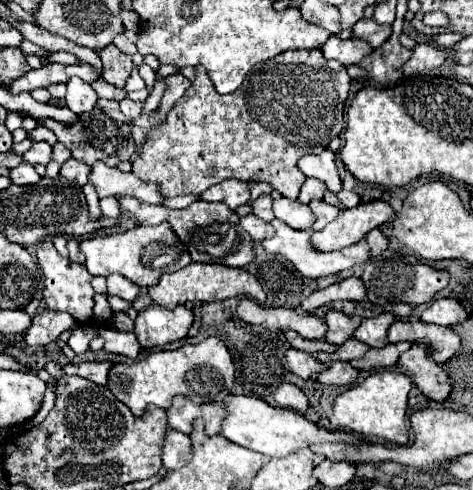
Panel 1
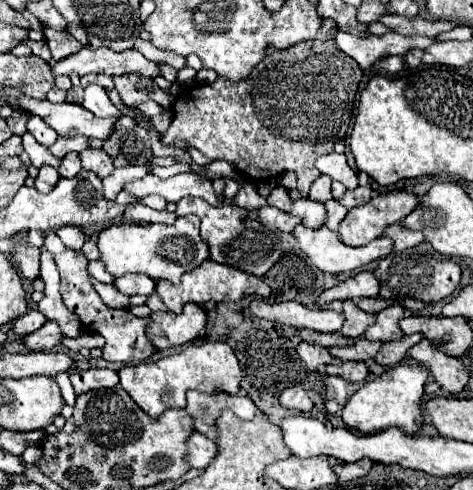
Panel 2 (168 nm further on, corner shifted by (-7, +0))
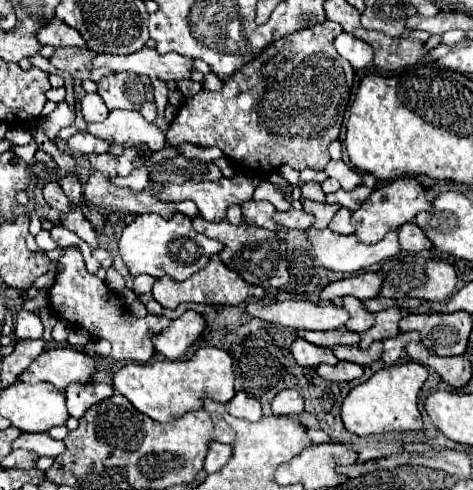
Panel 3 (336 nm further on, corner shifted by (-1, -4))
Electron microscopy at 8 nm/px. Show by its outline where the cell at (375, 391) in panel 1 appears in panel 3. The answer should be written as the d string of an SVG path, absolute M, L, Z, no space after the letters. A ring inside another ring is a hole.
M415 361L379 369L365 383L353 387L351 393L347 395L345 407L341 407L341 417L343 417L347 431L351 431L355 435L381 435L381 433L389 433L389 431L419 431L423 427L423 419L417 409L417 397L419 397L419 391L425 381L427 381L427 367L423 367L421 363L415 363Z

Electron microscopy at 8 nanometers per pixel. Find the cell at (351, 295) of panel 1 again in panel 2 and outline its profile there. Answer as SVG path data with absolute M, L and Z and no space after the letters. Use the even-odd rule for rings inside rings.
M361 271L355 277L339 283L337 287L323 291L317 299L317 305L323 307L323 305L327 305L335 299L357 301L357 299L363 299L363 297L375 297L377 293L379 293L379 281L375 279L375 275L369 273L369 271Z

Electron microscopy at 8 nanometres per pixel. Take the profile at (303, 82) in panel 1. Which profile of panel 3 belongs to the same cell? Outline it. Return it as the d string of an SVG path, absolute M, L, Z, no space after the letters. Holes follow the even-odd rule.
M323 21L321 25L313 25L313 29L301 29L289 37L273 41L273 45L267 45L259 57L233 73L221 91L203 89L189 97L167 129L167 143L219 147L227 159L257 175L275 171L281 165L289 165L299 171L307 167L325 169L331 159L327 147L341 133L343 113L355 77L351 65L333 47L333 41L341 31L339 23Z

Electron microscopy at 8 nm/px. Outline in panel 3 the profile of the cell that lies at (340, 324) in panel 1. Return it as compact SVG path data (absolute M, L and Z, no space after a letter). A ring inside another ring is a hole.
M343 297L343 307L349 311L351 319L347 321L347 329L355 333L363 333L373 327L375 317L363 307L363 303L355 297Z

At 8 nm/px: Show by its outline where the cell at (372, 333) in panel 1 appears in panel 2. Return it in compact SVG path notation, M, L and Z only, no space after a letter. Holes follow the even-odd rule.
M391 305L387 309L383 309L381 313L377 313L377 321L365 331L365 337L369 341L397 341L399 337L403 337L401 329L399 329L399 321L403 319L403 307L401 305Z

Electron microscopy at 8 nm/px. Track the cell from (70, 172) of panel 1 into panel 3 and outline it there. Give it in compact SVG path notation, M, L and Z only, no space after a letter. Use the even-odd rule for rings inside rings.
M105 153L105 155L91 155L91 157L89 157L89 163L91 163L91 167L97 169L97 171L103 171L103 173L107 173L107 175L111 175L111 177L117 175L117 173L115 173L117 157L113 157L111 153Z

